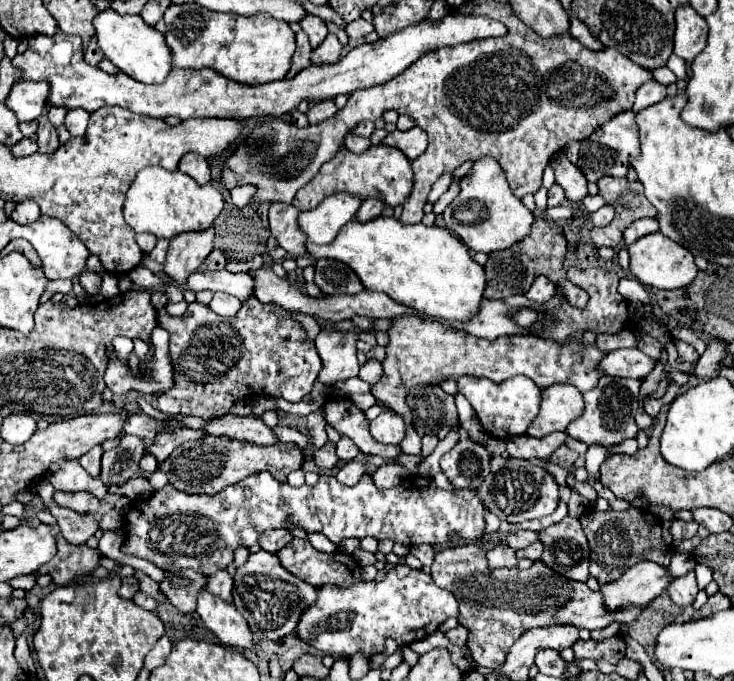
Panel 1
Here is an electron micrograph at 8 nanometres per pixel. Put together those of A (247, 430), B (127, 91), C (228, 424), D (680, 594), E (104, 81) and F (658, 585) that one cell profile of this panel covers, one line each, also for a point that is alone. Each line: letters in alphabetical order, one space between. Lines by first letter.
A C
B E
D
F

